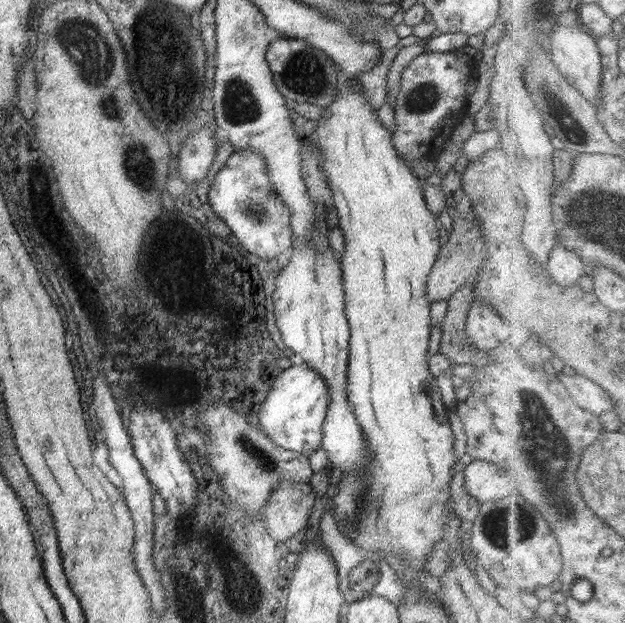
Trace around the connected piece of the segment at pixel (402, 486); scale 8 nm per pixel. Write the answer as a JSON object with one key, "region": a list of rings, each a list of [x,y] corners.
{"region":[[[342,72],[338,73],[338,95],[334,98],[329,106],[325,106],[324,113],[318,121],[315,133],[312,138],[318,144],[322,169],[324,170],[328,185],[332,190],[334,208],[339,216],[341,230],[345,237],[345,250],[340,258],[340,265],[343,277],[343,296],[345,296],[344,312],[349,322],[350,338],[349,338],[349,356],[347,368],[347,392],[346,399],[350,406],[353,407],[353,414],[361,427],[364,434],[371,460],[366,467],[358,473],[343,473],[341,479],[336,486],[331,487],[330,491],[330,513],[336,520],[338,528],[359,548],[370,550],[377,553],[378,550],[383,552],[393,552],[397,556],[398,552],[404,552],[411,565],[420,566],[426,561],[426,556],[432,551],[436,542],[444,540],[446,533],[446,524],[448,524],[448,507],[451,494],[449,493],[449,482],[455,474],[453,466],[458,462],[455,458],[455,450],[453,450],[454,435],[451,431],[450,421],[448,417],[448,407],[443,403],[438,385],[437,378],[429,372],[429,364],[427,361],[427,351],[429,350],[431,335],[431,318],[429,318],[430,302],[427,298],[426,286],[427,277],[438,259],[438,254],[442,248],[439,241],[439,229],[441,223],[438,222],[438,216],[428,207],[425,202],[422,191],[423,181],[412,173],[412,170],[401,159],[396,148],[392,145],[392,134],[379,120],[377,110],[373,109],[365,100],[363,87],[357,76],[345,76]]]}

